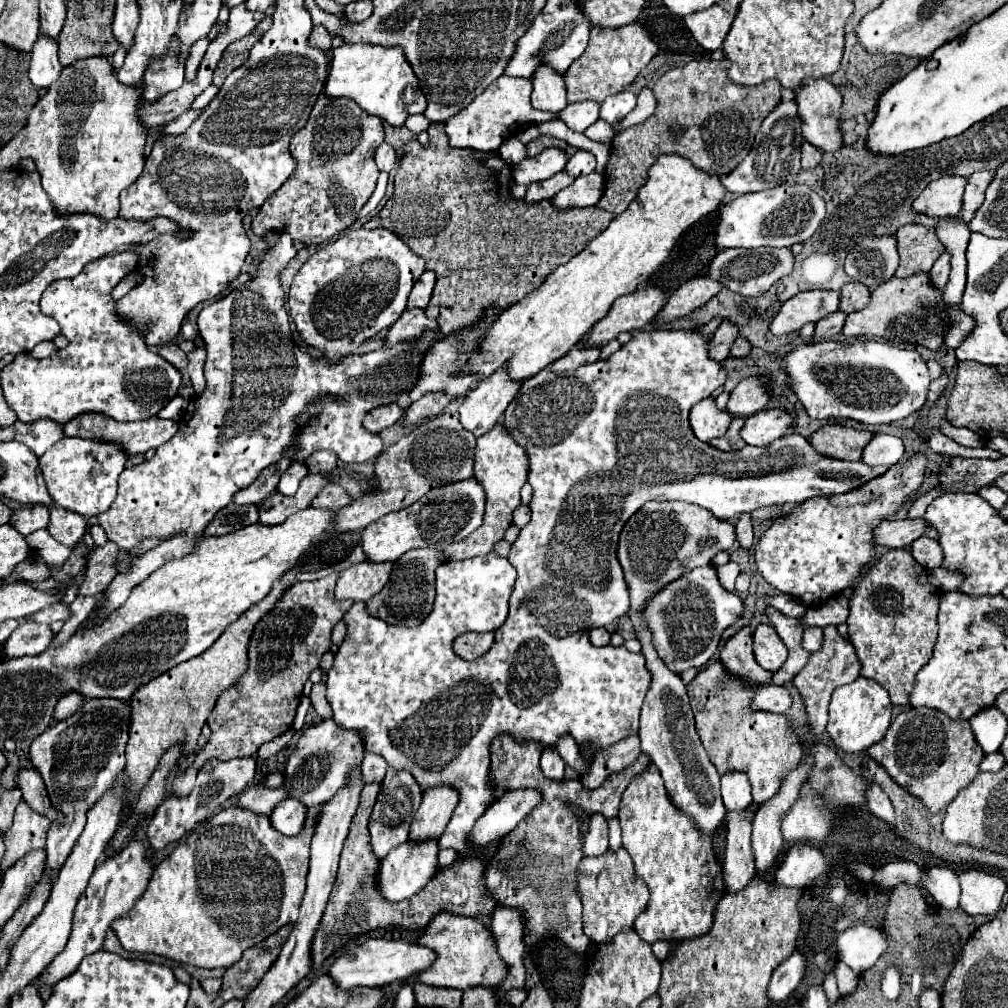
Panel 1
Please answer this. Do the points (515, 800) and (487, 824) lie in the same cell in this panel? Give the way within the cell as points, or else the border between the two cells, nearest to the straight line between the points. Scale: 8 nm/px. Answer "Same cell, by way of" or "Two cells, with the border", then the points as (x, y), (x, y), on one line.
Same cell, by way of (501, 812)

